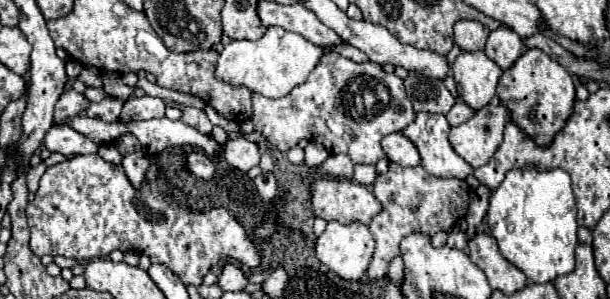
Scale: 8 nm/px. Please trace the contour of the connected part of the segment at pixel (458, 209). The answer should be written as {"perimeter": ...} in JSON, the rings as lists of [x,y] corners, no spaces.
{"perimeter":[[[389,163],[389,171],[385,175],[377,175],[373,183],[373,195],[383,205],[383,209],[369,223],[369,231],[375,239],[375,253],[367,269],[369,279],[381,279],[387,275],[389,261],[399,255],[399,241],[411,231],[435,235],[437,231],[449,229],[459,219],[463,219],[469,207],[469,191],[471,189],[467,183],[463,191],[461,179],[433,177],[421,165],[401,167],[397,163]]]}

